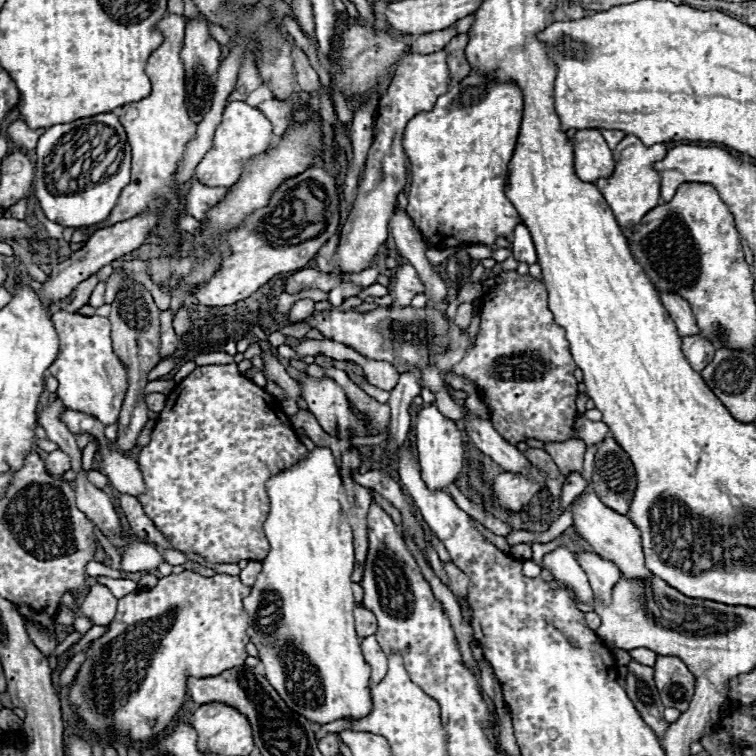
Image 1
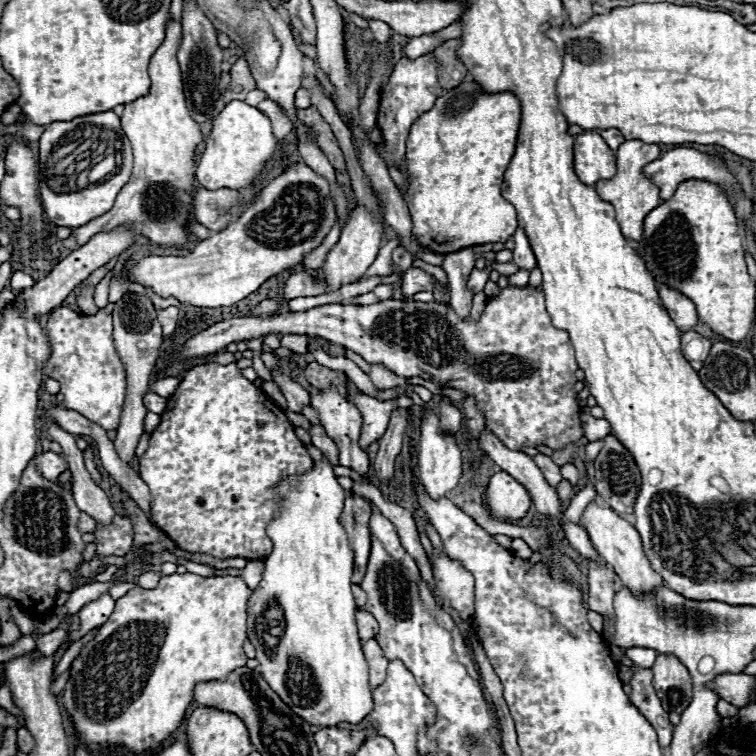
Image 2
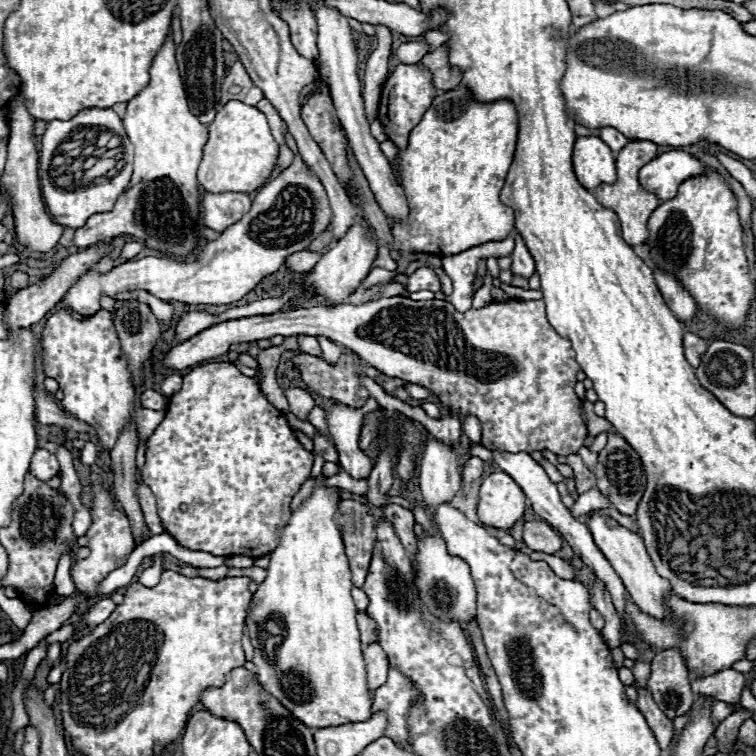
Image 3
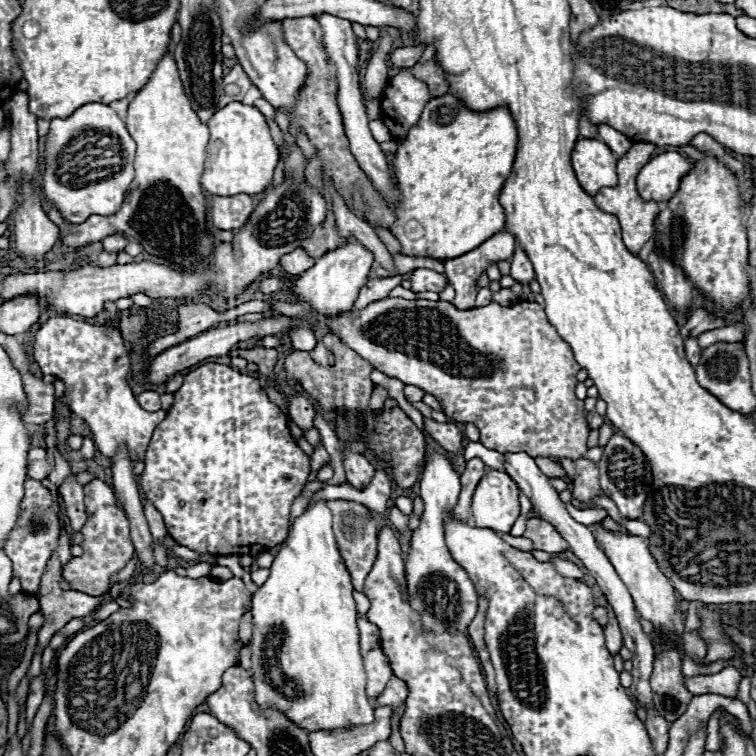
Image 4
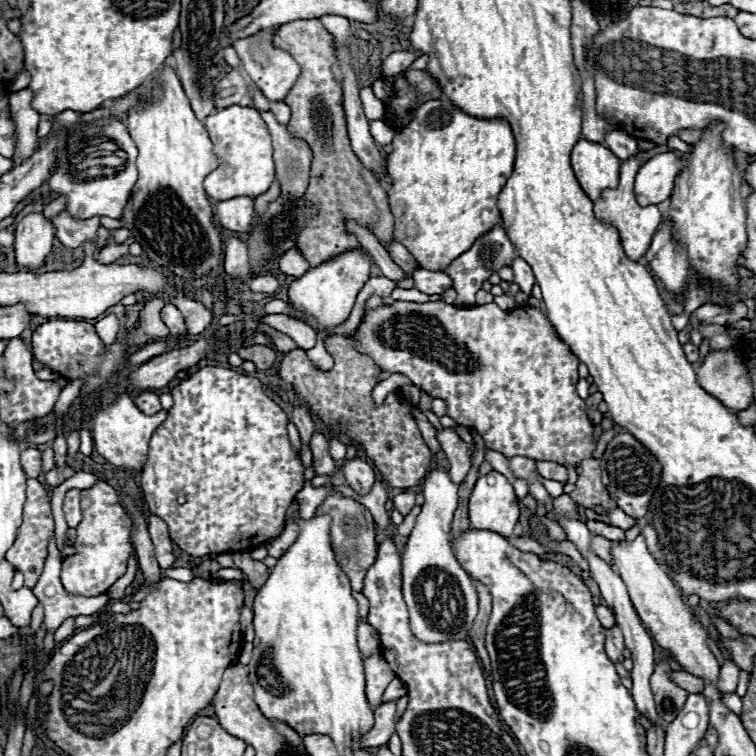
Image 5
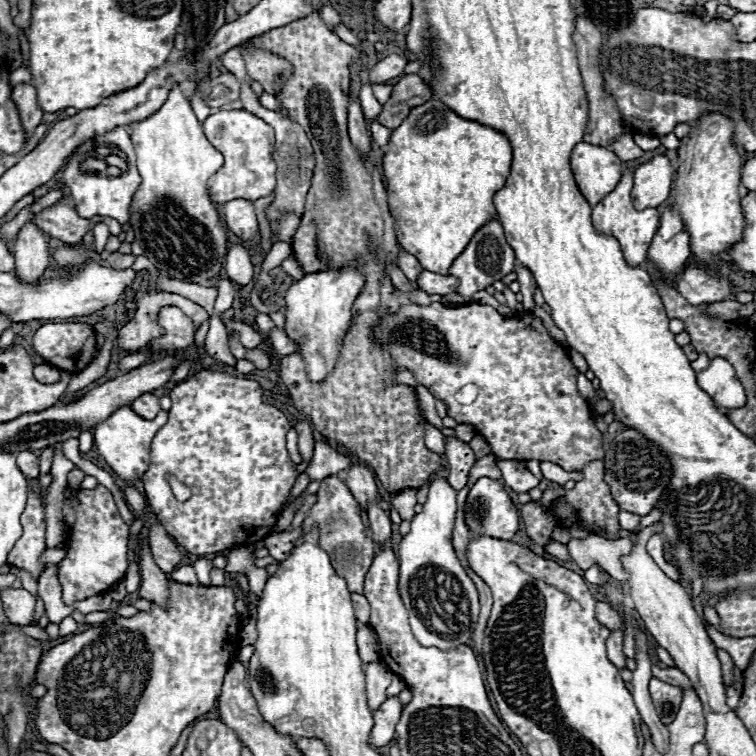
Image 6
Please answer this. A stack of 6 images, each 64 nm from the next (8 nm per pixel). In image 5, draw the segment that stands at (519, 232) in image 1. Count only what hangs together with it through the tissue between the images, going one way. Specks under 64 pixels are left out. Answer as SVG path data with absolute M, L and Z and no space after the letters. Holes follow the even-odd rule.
M516 256L514 262L512 262L512 270L514 270L514 282L520 286L520 290L524 294L530 294L532 286L534 286L534 274L532 274L532 268L520 258Z

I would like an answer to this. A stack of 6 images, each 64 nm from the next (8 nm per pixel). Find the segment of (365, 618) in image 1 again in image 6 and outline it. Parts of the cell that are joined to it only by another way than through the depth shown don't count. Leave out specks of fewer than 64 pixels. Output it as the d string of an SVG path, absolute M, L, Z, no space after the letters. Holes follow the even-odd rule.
M360 624L358 626L358 636L356 638L358 638L358 652L360 652L362 662L368 664L372 660L378 660L380 644L378 644L376 632L368 624Z

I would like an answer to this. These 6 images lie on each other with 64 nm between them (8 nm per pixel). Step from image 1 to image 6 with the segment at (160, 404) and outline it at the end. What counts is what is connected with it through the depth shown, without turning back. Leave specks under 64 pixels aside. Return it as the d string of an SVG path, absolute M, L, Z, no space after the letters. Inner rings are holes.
M142 394L140 398L136 398L136 400L132 402L132 410L134 410L136 414L140 414L142 418L152 420L152 418L156 418L156 414L160 412L160 402L158 402L158 398L156 398L154 394Z

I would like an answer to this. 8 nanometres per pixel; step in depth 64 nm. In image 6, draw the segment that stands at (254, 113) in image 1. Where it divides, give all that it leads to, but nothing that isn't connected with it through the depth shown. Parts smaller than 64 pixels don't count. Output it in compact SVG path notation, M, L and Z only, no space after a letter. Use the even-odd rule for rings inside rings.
M220 110L216 114L210 114L204 122L204 134L210 140L210 144L222 152L224 156L224 166L208 180L208 194L212 198L212 202L224 204L230 202L234 198L246 198L246 200L258 200L268 196L274 186L276 186L276 164L272 160L272 152L274 152L274 130L260 118L256 118L254 114L250 114L248 110Z

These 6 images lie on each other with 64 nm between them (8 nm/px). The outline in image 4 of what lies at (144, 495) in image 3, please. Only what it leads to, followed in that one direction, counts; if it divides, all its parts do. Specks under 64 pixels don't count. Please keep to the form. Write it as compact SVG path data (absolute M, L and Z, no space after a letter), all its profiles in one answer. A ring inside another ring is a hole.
M144 498L144 514L146 514L146 520L148 520L148 526L150 526L152 536L154 536L156 540L166 538L166 536L168 536L168 530L166 530L166 526L164 526L164 520L162 520L160 512L154 508L154 504L152 504L148 498Z

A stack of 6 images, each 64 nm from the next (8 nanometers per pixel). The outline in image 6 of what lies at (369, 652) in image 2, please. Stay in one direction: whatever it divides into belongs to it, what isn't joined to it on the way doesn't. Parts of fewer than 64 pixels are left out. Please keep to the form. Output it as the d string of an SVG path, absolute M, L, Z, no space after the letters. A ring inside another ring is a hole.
M380 660L368 662L366 666L366 694L368 694L368 706L370 710L378 710L380 704L386 700L386 688L390 686L394 674L388 670L388 666Z

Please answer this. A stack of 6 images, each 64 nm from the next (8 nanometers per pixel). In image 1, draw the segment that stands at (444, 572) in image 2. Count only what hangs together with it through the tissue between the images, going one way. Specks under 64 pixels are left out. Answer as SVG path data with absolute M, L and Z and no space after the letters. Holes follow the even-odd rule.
M444 564L444 570L448 572L448 578L450 578L450 590L454 592L454 596L462 596L462 598L466 598L468 596L468 584L470 584L470 578L462 572L462 570L458 570L454 564Z

